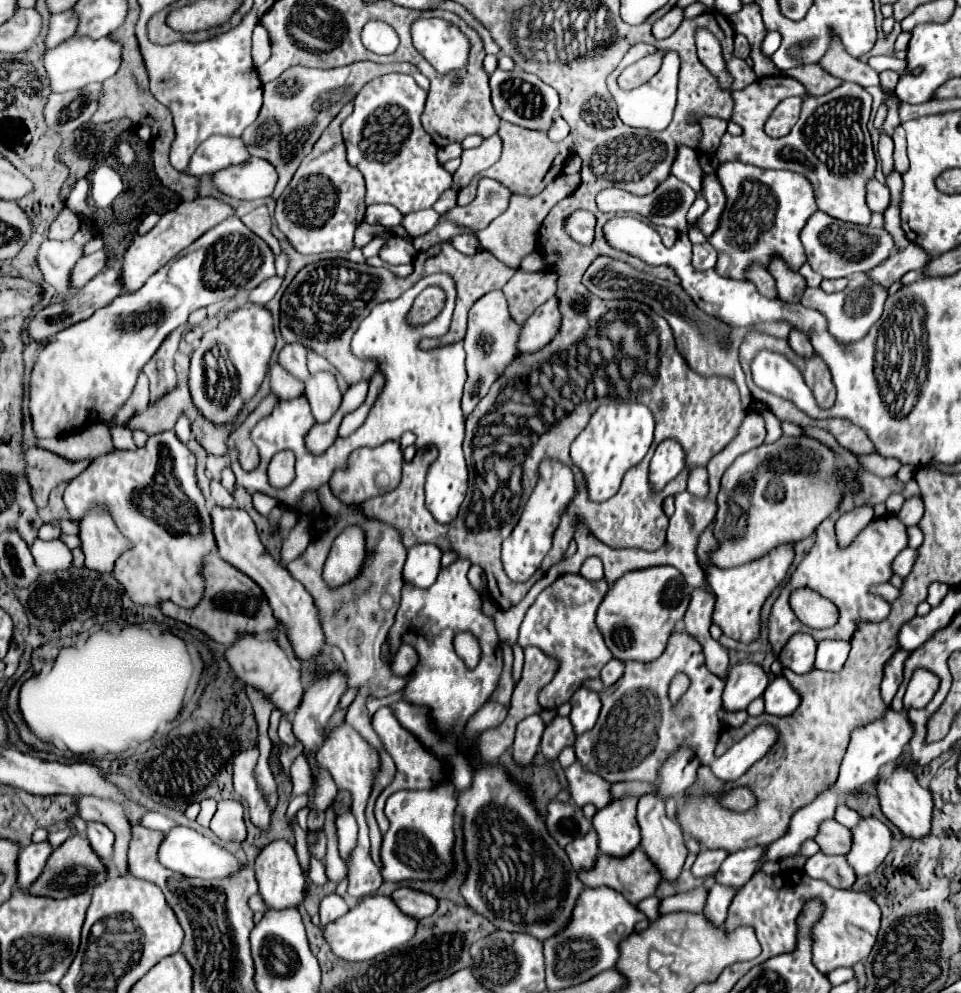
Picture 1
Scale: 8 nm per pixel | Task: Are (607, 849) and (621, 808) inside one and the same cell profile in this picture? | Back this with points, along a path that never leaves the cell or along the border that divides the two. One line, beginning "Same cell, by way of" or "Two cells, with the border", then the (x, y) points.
Same cell, by way of (610, 815)

